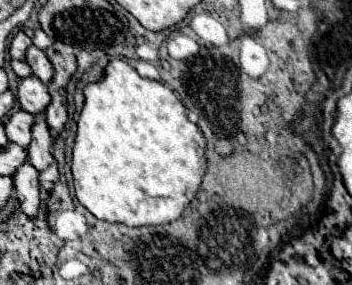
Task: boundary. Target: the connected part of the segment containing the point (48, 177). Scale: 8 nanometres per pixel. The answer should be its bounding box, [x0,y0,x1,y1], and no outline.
[38,163,58,189]

